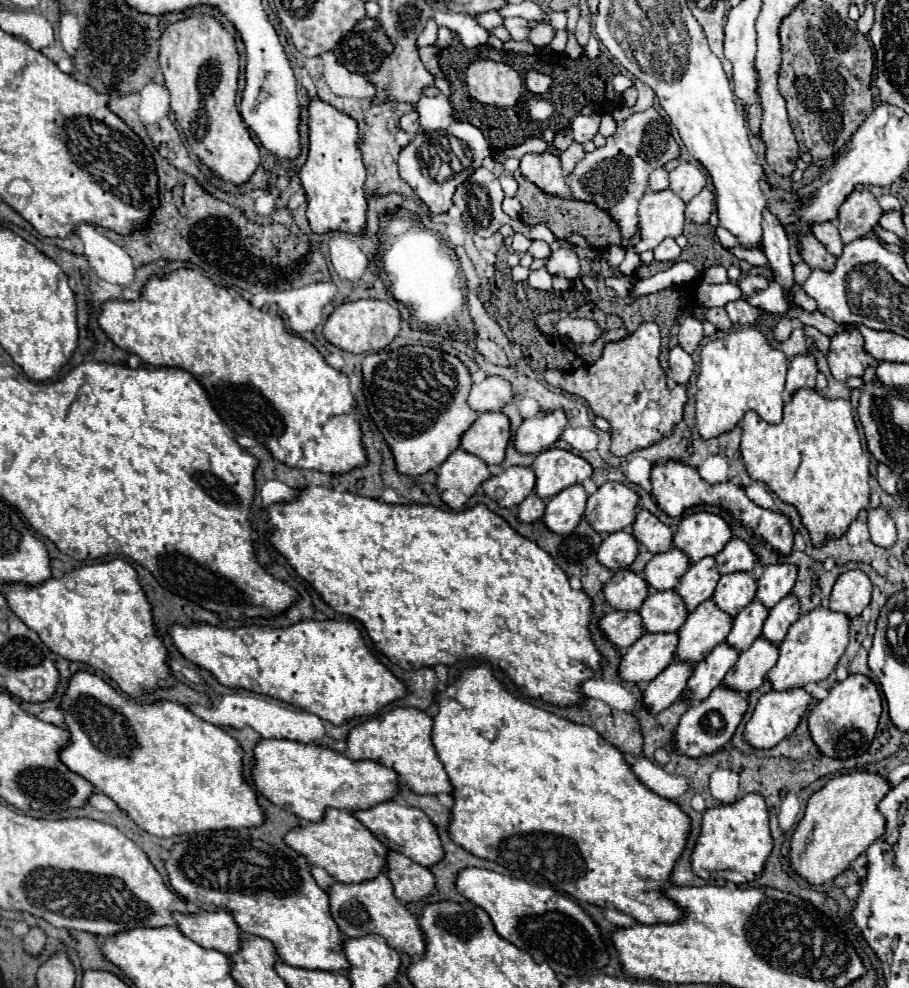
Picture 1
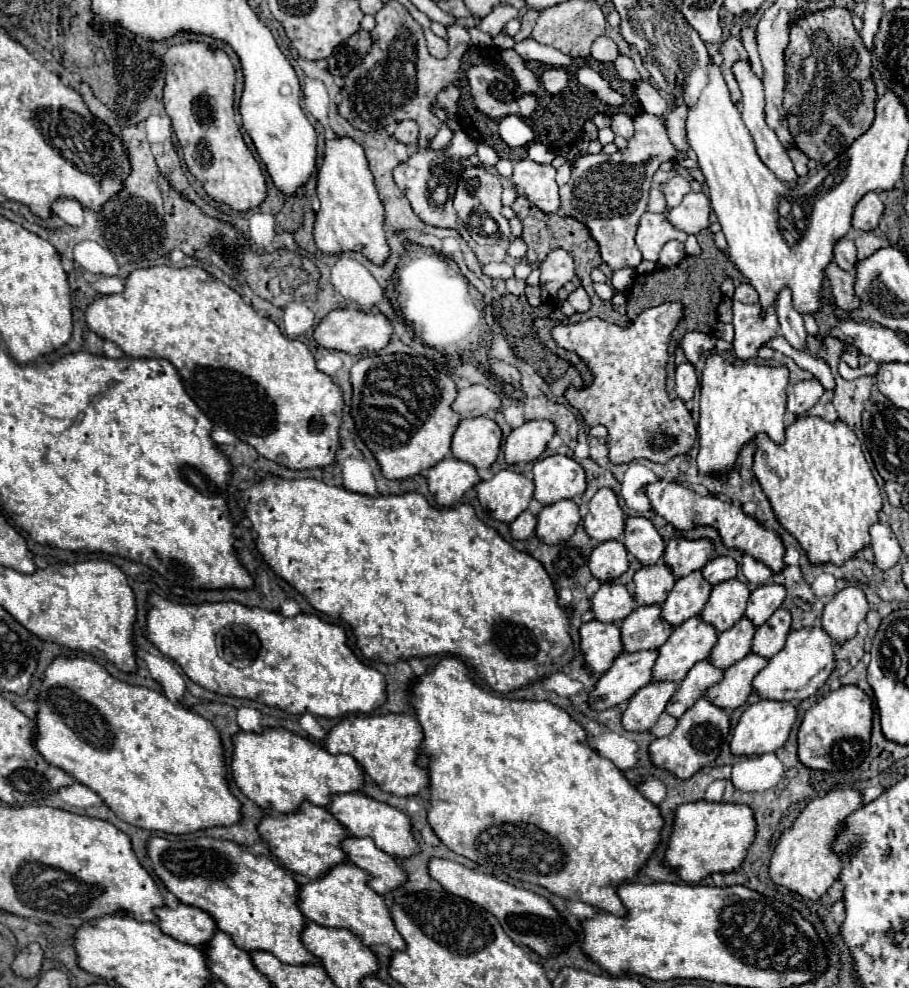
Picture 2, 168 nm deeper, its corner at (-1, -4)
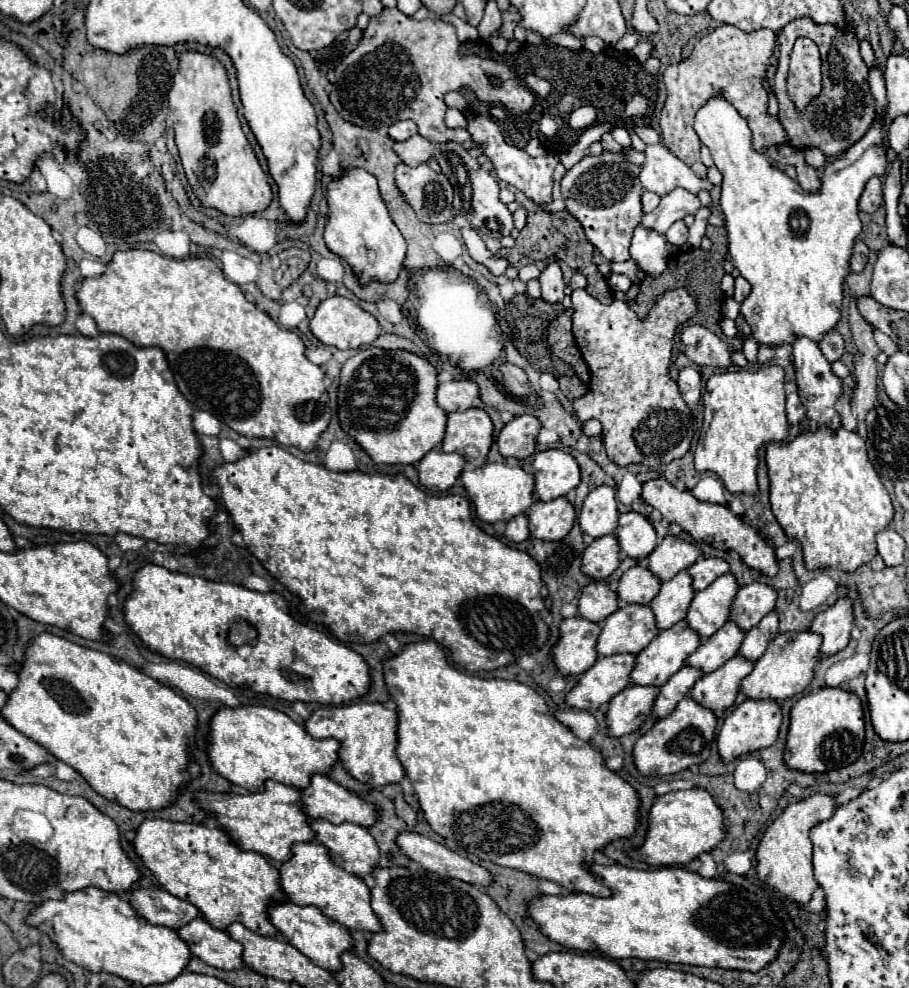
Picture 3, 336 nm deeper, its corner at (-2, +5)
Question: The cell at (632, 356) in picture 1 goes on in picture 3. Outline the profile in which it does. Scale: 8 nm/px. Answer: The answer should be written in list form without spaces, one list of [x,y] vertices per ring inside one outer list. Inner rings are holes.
[[[575,289],[573,299],[573,337],[581,349],[585,363],[589,365],[591,381],[583,397],[573,399],[573,409],[579,421],[599,419],[603,425],[603,441],[609,459],[617,465],[645,463],[647,467],[661,467],[673,459],[683,457],[693,439],[693,415],[687,403],[681,399],[677,383],[669,377],[673,335],[681,323],[685,323],[695,311],[697,303],[685,289],[673,289],[655,299],[649,315],[639,319],[637,313],[625,301],[613,301],[611,305],[599,303],[585,289]]]

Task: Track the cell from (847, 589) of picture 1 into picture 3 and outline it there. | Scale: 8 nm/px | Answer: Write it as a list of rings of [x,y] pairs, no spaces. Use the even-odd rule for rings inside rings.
[[[839,597],[831,607],[821,611],[811,625],[811,631],[823,635],[821,653],[833,655],[847,647],[853,629],[853,601],[851,597]]]

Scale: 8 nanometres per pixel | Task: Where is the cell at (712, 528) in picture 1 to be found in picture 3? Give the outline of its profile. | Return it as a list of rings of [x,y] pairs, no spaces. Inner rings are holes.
[[[669,535],[649,555],[649,565],[647,567],[661,581],[669,581],[679,571],[689,569],[701,555],[703,555],[703,551],[699,549],[697,543],[689,543],[685,539],[679,539],[675,535]]]

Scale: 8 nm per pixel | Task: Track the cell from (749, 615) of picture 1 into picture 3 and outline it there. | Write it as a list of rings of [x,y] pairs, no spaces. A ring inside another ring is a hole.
[[[727,621],[715,635],[707,637],[693,655],[689,655],[687,665],[699,667],[703,673],[711,673],[739,653],[743,639],[745,631],[739,631],[737,623]]]

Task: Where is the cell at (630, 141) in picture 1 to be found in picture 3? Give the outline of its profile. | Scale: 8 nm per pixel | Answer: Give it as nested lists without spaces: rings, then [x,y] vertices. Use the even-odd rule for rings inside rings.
[[[603,151],[599,157],[583,157],[573,165],[561,179],[561,195],[565,199],[567,211],[575,215],[587,239],[609,259],[609,261],[629,261],[631,253],[631,235],[641,223],[641,183],[639,183],[641,165],[635,165],[623,157],[623,153]]]

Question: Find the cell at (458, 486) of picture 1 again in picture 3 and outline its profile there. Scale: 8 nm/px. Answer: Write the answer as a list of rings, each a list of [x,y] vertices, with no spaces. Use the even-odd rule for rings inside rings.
[[[441,449],[429,451],[419,463],[419,481],[431,493],[443,493],[455,485],[467,461],[459,453],[445,453]]]

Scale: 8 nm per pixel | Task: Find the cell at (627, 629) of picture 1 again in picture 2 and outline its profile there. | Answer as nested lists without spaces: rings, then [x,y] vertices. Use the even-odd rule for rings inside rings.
[[[590,620],[580,626],[580,652],[584,656],[584,668],[592,674],[602,674],[614,658],[622,652],[622,640],[616,624],[604,624]]]

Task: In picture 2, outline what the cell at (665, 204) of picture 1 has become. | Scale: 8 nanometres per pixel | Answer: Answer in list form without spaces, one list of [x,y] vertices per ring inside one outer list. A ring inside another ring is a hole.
[[[646,212],[636,232],[636,244],[642,252],[642,258],[656,264],[660,250],[668,240],[686,242],[686,236],[686,232],[678,232],[676,228],[670,228],[670,224],[666,224],[666,214]]]

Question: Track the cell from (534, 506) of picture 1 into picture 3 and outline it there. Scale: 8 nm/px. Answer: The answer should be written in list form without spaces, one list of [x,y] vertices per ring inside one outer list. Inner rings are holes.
[[[523,513],[523,515],[517,515],[515,519],[511,519],[507,523],[505,535],[507,535],[509,541],[515,541],[515,543],[525,541],[529,537],[529,519],[527,519],[527,515]]]

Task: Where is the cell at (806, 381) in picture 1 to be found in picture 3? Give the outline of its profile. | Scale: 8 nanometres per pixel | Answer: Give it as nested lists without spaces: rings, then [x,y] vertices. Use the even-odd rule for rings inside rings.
[[[799,391],[787,395],[787,419],[789,423],[799,423],[801,419],[805,419],[805,407],[799,397]]]

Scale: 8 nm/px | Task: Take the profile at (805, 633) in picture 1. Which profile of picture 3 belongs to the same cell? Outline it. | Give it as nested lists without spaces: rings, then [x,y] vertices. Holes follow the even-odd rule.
[[[795,631],[795,633],[779,633],[767,647],[765,655],[755,663],[753,673],[749,673],[741,681],[741,689],[751,699],[777,699],[785,701],[793,695],[799,695],[815,675],[815,667],[819,663],[819,649],[823,637],[813,631]]]

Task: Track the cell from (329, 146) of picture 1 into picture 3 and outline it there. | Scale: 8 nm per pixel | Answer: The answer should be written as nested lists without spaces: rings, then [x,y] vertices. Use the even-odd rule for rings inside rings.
[[[345,167],[339,177],[329,181],[327,203],[329,215],[323,233],[327,247],[335,255],[343,257],[359,273],[361,283],[367,283],[369,279],[377,279],[383,283],[395,281],[405,259],[407,243],[389,217],[375,177],[361,167]]]

